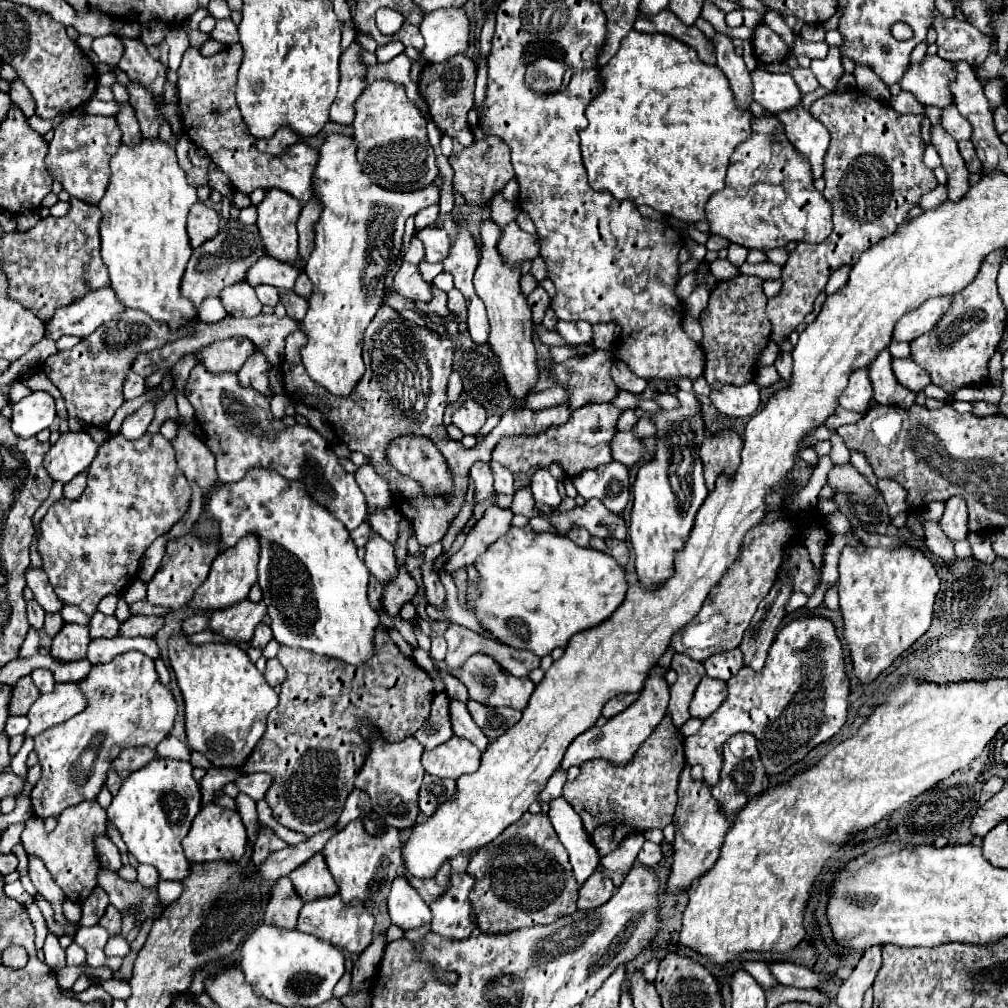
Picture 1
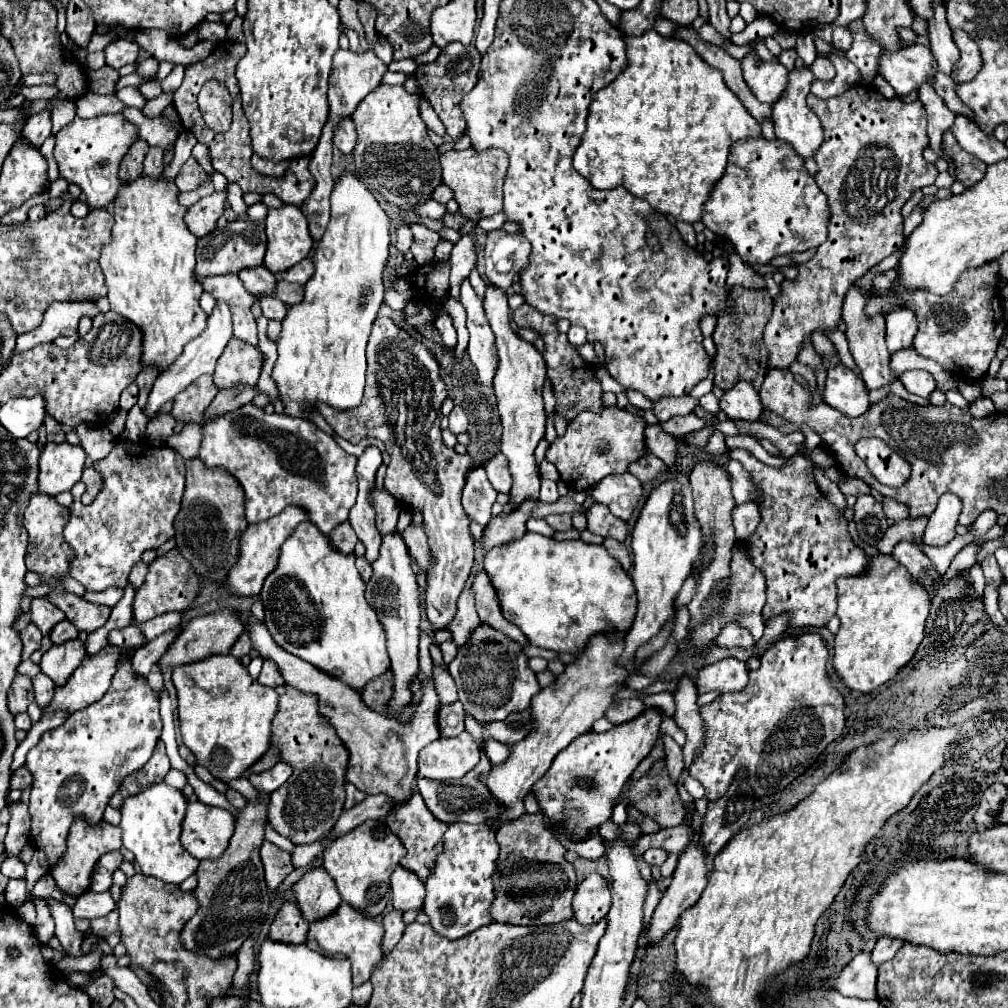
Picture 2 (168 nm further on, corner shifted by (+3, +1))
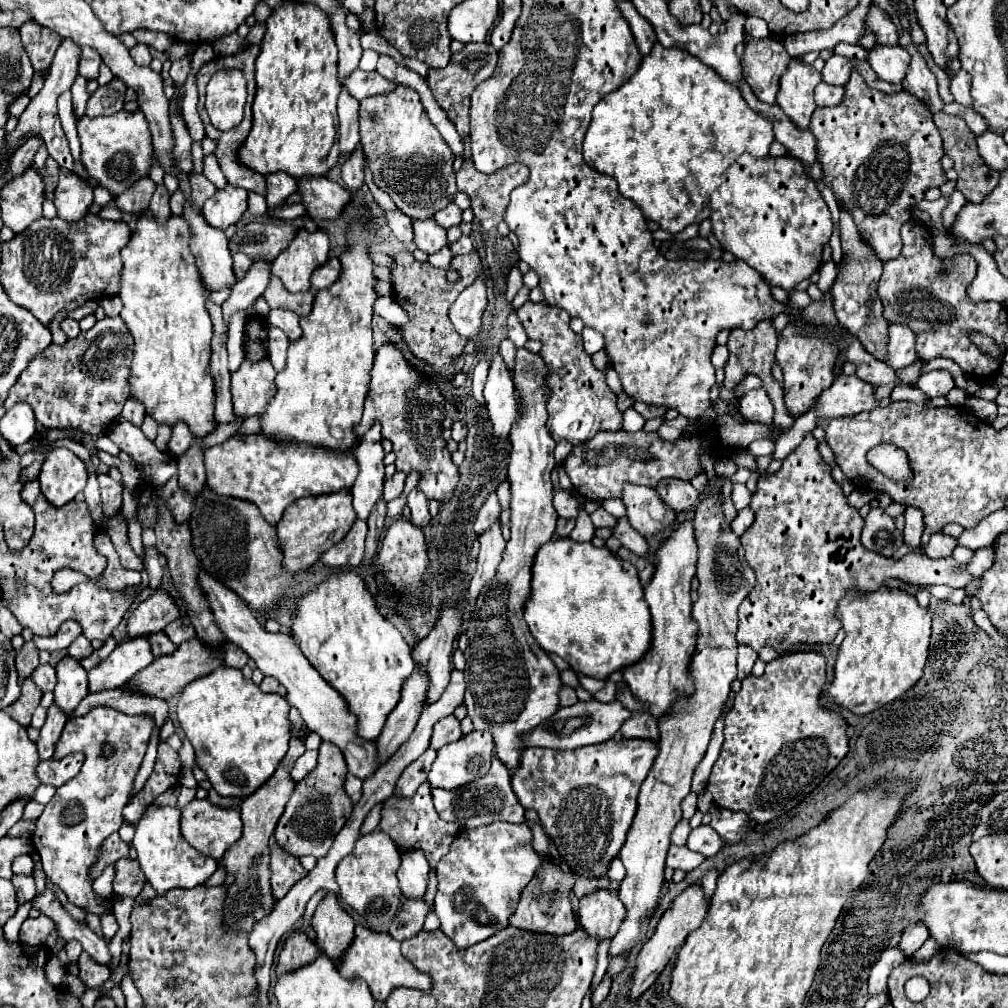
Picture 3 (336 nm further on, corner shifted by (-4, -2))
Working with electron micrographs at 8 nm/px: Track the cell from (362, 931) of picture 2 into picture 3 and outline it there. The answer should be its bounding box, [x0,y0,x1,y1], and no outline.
[339,926,433,1000]

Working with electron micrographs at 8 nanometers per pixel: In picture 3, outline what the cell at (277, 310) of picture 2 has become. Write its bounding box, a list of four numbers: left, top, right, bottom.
[267,308,301,342]

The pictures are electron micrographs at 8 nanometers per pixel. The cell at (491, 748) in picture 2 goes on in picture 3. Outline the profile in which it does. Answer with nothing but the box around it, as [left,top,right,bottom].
[513,740,657,878]

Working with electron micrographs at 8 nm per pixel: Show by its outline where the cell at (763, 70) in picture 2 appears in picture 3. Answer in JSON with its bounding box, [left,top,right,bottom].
[741,36,791,104]

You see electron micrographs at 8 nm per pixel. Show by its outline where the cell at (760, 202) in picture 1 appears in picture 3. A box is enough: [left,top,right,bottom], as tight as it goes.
[709,154,833,292]

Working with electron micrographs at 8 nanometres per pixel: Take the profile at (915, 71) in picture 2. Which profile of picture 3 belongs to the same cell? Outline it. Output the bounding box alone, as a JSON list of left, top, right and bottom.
[867,46,909,84]

